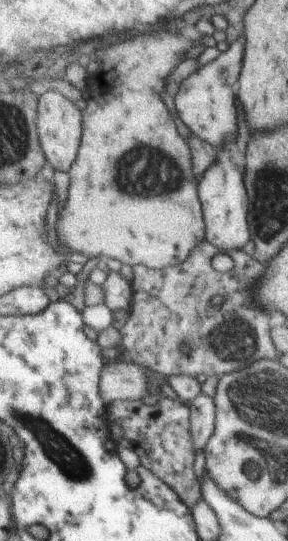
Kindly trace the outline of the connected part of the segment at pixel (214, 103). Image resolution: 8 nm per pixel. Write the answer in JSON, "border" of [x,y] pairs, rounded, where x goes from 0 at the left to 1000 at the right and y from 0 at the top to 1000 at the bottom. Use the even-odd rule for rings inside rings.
{"border":[[[854,74],[826,79],[802,79],[802,85],[771,94],[757,107],[729,113],[719,120],[708,120],[684,133],[653,139],[622,159],[622,168],[601,181],[601,200],[618,209],[622,226],[642,229],[642,233],[667,244],[705,257],[715,257],[726,264],[736,264],[750,274],[771,274],[778,268],[792,268],[795,262],[813,262],[813,248],[819,244],[819,222],[826,222],[823,200],[823,174],[833,166],[830,140],[840,129],[844,107],[854,104]]]}

